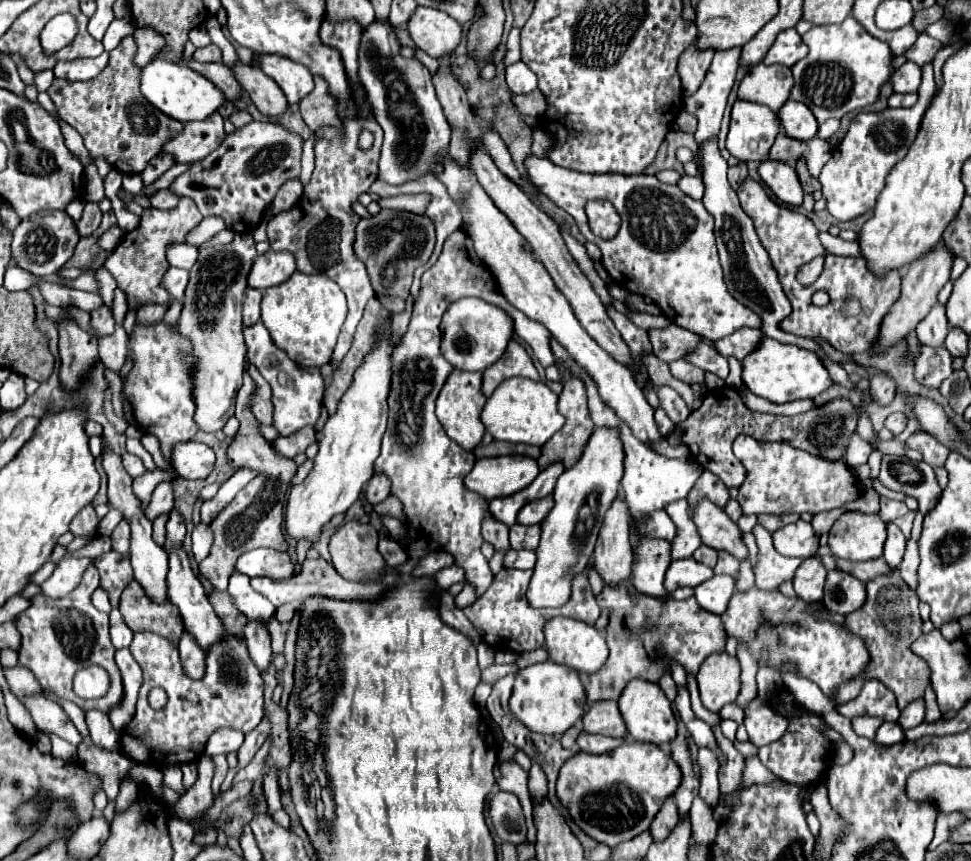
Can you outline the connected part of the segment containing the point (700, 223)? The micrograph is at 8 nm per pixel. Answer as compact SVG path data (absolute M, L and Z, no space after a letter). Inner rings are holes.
M537 156L527 158L527 170L529 170L531 182L545 196L549 196L559 208L569 212L575 218L581 234L601 248L601 252L603 252L601 262L603 262L605 270L609 272L609 276L613 278L613 282L619 286L625 286L633 294L651 298L661 308L663 316L669 322L673 322L689 332L695 332L711 342L731 336L739 328L761 328L763 326L761 318L757 314L753 314L753 310L741 306L723 286L721 264L719 264L715 236L713 236L713 216L705 210L703 202L693 200L691 196L683 194L677 186L663 184L657 180L657 176L647 176L647 174L633 174L633 176L585 174L585 172L561 168L561 166L553 164L549 158L537 158ZM589 200L609 200L617 208L617 212L621 216L621 230L617 232L615 238L601 240L599 236L595 236L591 232L587 214L585 214L585 204Z

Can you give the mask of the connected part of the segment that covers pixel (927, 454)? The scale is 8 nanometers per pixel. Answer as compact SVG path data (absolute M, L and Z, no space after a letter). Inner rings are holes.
M915 432L909 436L907 446L913 450L919 450L923 454L923 460L933 466L933 468L941 468L949 456L949 448L941 446L941 442L937 442L931 434L927 432Z

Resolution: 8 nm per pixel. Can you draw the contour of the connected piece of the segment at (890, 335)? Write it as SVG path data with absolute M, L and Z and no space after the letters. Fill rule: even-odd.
M939 242L933 250L929 250L925 256L919 256L917 262L909 264L909 268L901 276L901 298L891 306L889 314L883 318L881 334L879 334L879 346L877 350L883 350L887 346L893 346L897 340L901 340L905 334L915 330L917 322L925 318L925 314L931 310L931 306L937 302L937 292L949 282L951 268L953 268L953 252L945 242Z

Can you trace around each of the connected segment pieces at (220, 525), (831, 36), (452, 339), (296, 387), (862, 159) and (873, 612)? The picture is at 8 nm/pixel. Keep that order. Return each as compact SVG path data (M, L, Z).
M245 362L243 386L237 394L237 410L235 410L235 418L239 420L239 432L235 434L233 442L227 448L227 460L233 468L255 470L257 476L209 524L213 530L213 546L211 546L209 556L199 564L199 570L215 586L215 590L227 590L227 580L241 554L253 548L261 548L261 546L281 550L281 552L289 548L283 534L283 520L285 520L283 508L285 508L285 494L291 484L291 478L297 472L297 466L293 460L281 456L273 448L273 444L261 436L261 422L251 412L251 400L253 400L253 394L257 392L257 384L249 376L247 366L249 364Z
M851 16L841 24L813 26L803 34L803 42L809 46L809 54L791 68L795 78L791 98L809 106L819 124L823 124L827 118L841 118L851 110L871 106L879 96L881 84L893 74L889 66L893 54L889 46L873 38Z
M463 298L453 302L449 310L443 314L441 354L457 370L483 372L487 366L495 364L501 358L511 336L513 336L513 320L501 308L479 298Z
M261 322L245 328L243 334L245 334L249 362L255 364L261 376L271 384L273 404L275 404L273 420L279 434L289 436L307 424L313 426L321 414L321 400L323 400L323 390L325 390L319 370L301 370L299 366L293 366L293 362L289 362L289 358L285 358L285 354L281 354L281 350L273 346L271 336Z
M933 62L925 64L923 68L923 82L919 86L919 100L911 108L897 108L897 110L881 110L881 112L861 112L851 122L845 138L833 150L831 160L823 166L819 174L819 182L823 186L823 198L827 202L829 214L839 220L855 220L857 216L875 208L875 200L885 186L885 178L889 170L907 154L921 118L925 114L925 106L929 106L929 98L933 98L935 90L935 76L933 76Z
M897 574L867 582L867 602L865 606L861 606L861 610L847 614L845 626L853 630L853 634L865 638L865 644L869 646L871 654L869 670L865 678L857 678L857 682L847 682L845 686L841 686L841 690L835 696L835 702L847 702L857 698L865 680L869 678L881 680L887 688L895 692L899 710L903 710L911 700L923 696L927 684L930 684L931 671L923 658L919 658L909 650L911 644L923 634L921 632L923 620L919 616L917 604L919 604L917 594Z

